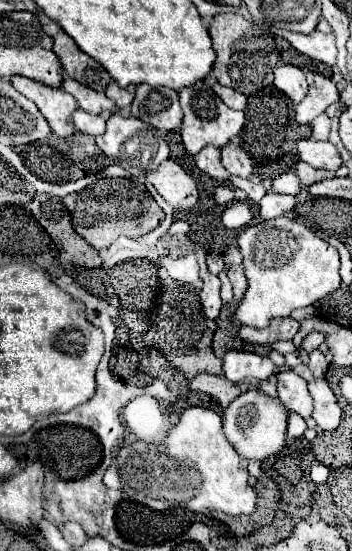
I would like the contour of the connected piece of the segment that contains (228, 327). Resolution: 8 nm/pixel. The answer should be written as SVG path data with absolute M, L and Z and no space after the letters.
M225 303L219 317L215 319L217 321L217 331L213 335L213 351L223 357L227 351L231 349L245 349L245 351L251 351L251 345L245 343L237 333L239 333L239 323L235 321L233 313L235 313L235 305L237 303Z

